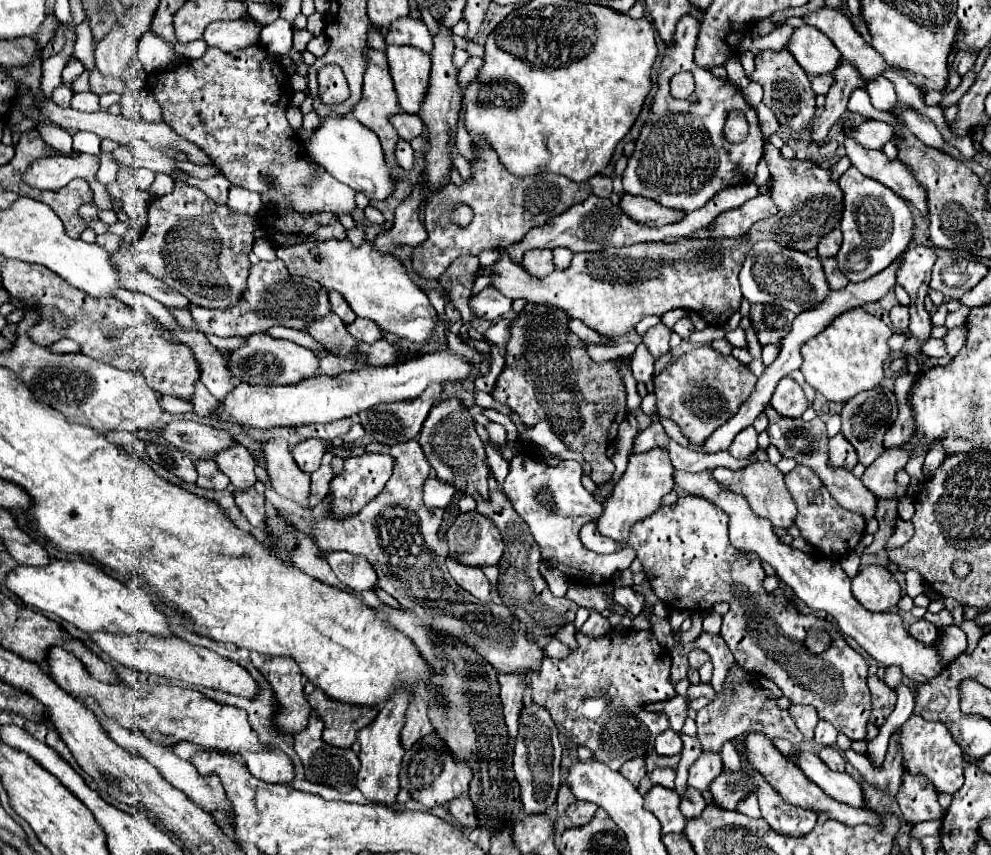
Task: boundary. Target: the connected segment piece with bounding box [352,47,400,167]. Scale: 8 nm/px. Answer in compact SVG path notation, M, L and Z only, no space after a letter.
M368 47L368 65L366 65L366 73L364 73L364 97L356 105L356 109L352 111L352 115L362 125L366 125L368 129L372 129L378 135L378 139L382 143L382 149L384 149L384 155L386 155L386 161L390 163L390 167L398 167L396 157L394 157L394 145L396 145L396 141L400 137L398 137L396 129L392 129L392 125L388 121L388 117L392 113L400 113L400 107L398 107L398 101L396 101L396 91L394 91L390 73L388 73L388 63L386 63L384 51L378 51L378 49L370 49Z

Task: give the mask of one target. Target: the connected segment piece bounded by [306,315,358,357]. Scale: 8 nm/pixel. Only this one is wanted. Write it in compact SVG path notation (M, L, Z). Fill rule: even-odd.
M336 315L316 317L314 323L310 323L306 327L306 333L312 335L312 339L318 341L328 351L332 351L336 355L342 355L342 357L352 353L352 345L358 343L354 337L348 337L348 331L344 329L344 323Z

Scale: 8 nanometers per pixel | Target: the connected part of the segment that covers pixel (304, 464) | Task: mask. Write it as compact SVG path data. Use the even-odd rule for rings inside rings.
M306 439L292 449L294 461L306 473L314 473L320 467L324 453L326 453L326 445L320 439Z

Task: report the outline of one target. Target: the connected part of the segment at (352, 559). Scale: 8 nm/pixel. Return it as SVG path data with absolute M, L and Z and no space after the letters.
M332 551L326 559L342 583L352 587L354 591L374 591L378 577L374 565L366 557L346 551Z

